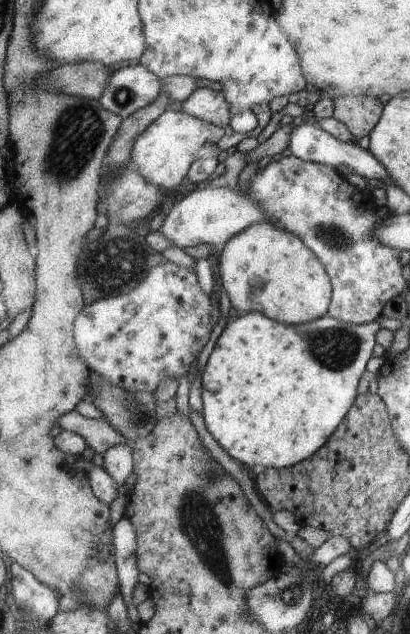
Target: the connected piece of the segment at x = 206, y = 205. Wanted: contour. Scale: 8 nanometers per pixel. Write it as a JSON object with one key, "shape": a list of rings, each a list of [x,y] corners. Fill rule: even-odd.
{"shape":[[[207,186],[192,190],[180,202],[176,202],[158,231],[171,240],[173,246],[182,249],[202,243],[219,248],[247,226],[264,220],[268,220],[267,215],[248,192],[235,192],[229,187]]]}

